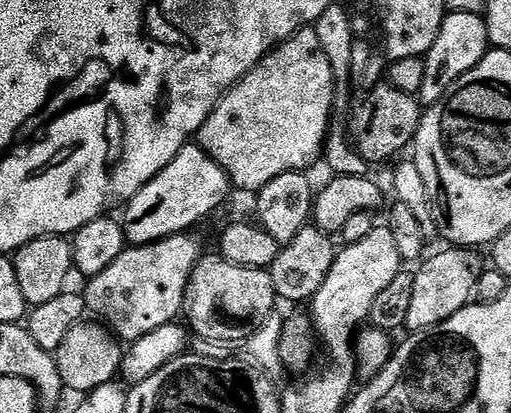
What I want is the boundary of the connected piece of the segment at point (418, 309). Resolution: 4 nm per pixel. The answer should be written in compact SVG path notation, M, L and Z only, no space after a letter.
M461 250L449 251L453 252L441 252L433 257L430 255L420 265L422 268L416 269L411 290L411 306L407 310L406 329L436 328L444 320L451 318L451 314L459 314L459 310L463 310L474 299L479 272L478 269L473 269L473 260L469 257L472 255Z

